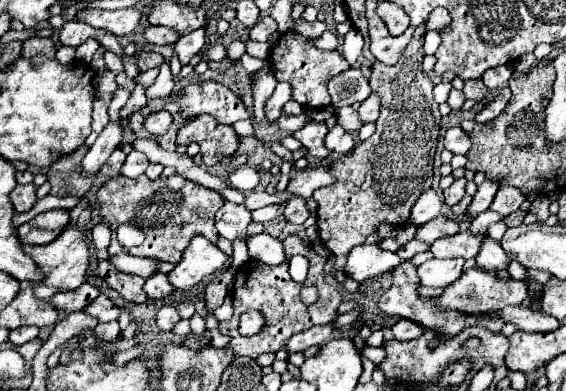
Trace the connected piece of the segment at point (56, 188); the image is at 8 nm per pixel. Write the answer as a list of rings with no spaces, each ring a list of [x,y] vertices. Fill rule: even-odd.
[[[81,146],[79,150],[59,158],[49,166],[47,180],[51,184],[53,196],[77,196],[83,198],[83,194],[93,186],[95,180],[81,178],[81,160],[87,152],[87,146]]]

